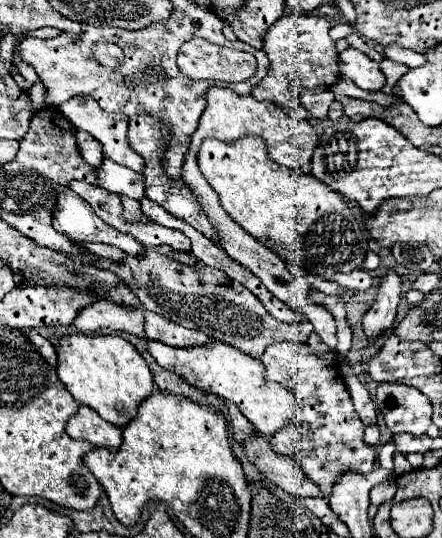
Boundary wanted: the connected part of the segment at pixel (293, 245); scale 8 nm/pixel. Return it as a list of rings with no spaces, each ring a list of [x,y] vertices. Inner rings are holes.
[[[244,136],[232,144],[226,144],[214,138],[206,138],[200,146],[198,164],[208,184],[218,192],[220,204],[230,214],[230,218],[256,240],[270,242],[270,250],[274,250],[284,262],[296,264],[306,274],[320,276],[324,280],[332,280],[338,272],[350,274],[356,268],[364,268],[368,238],[364,234],[362,224],[352,214],[348,202],[338,192],[316,180],[312,174],[291,170],[274,162],[268,156],[264,140],[256,136]]]

